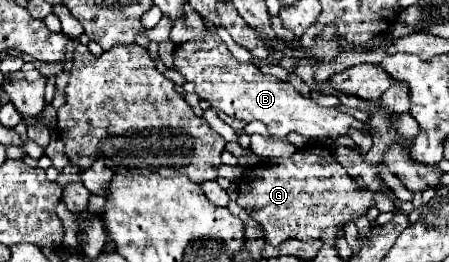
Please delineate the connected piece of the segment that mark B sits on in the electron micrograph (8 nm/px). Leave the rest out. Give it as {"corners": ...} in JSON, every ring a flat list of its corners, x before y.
{"corners":[[214,32,178,46,182,46,176,54,178,72,188,82,196,84,196,94,202,100,210,102,212,108,228,114,230,118,244,122,260,120,268,126,268,132,278,138,284,138,290,132,302,134,306,138,340,138,348,136,350,130,374,134,374,128,368,122,360,122,338,108,322,108,314,100,304,98,298,90,294,90,290,82,280,82,268,74,262,74,254,64,238,62]]}

